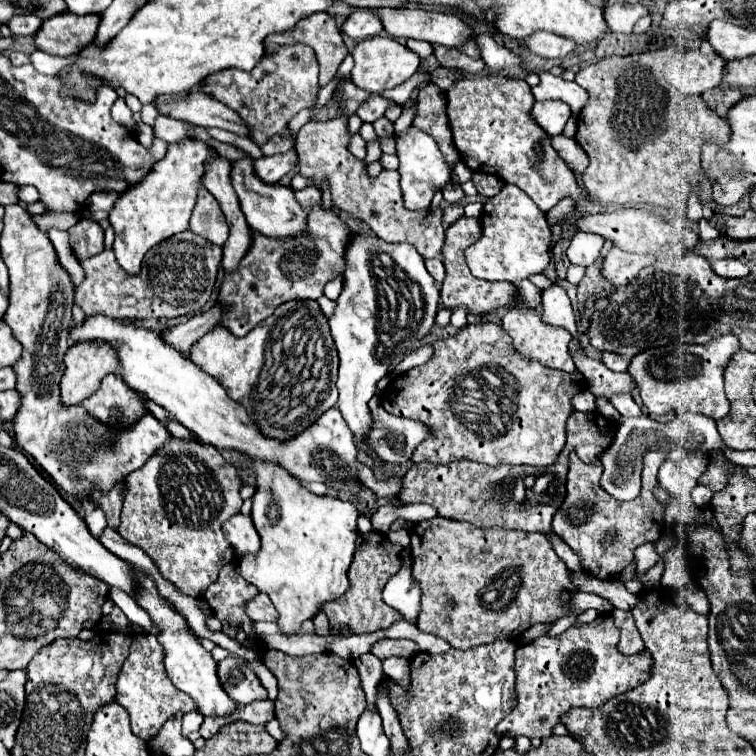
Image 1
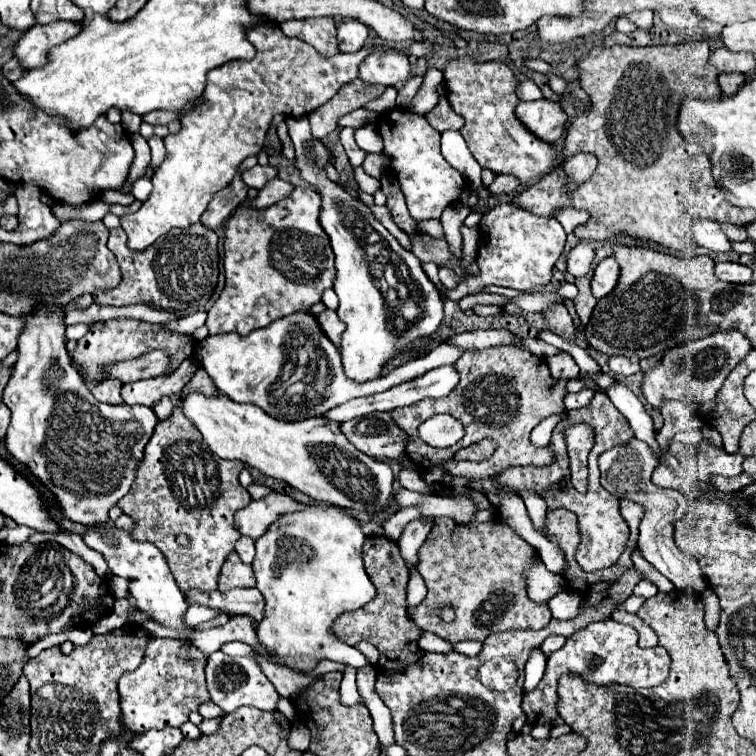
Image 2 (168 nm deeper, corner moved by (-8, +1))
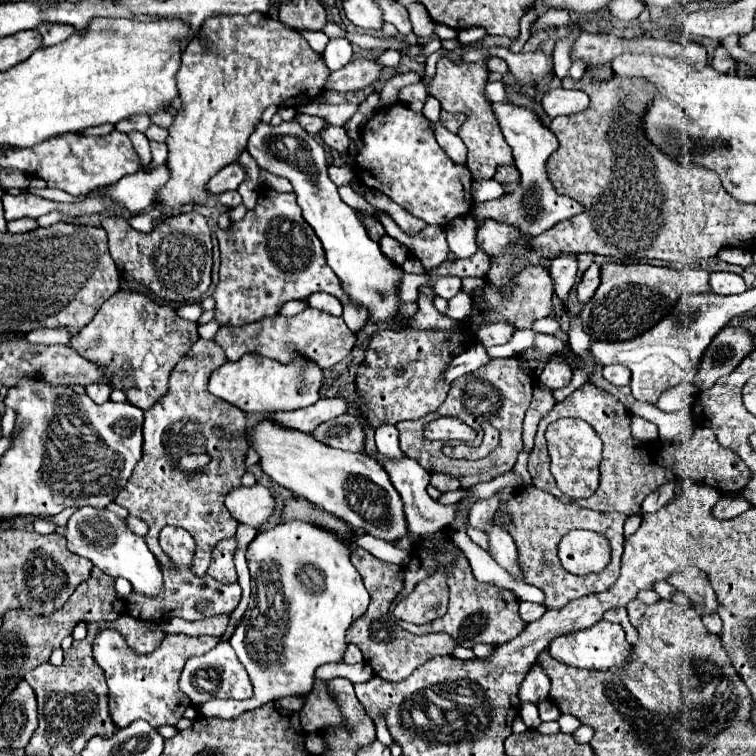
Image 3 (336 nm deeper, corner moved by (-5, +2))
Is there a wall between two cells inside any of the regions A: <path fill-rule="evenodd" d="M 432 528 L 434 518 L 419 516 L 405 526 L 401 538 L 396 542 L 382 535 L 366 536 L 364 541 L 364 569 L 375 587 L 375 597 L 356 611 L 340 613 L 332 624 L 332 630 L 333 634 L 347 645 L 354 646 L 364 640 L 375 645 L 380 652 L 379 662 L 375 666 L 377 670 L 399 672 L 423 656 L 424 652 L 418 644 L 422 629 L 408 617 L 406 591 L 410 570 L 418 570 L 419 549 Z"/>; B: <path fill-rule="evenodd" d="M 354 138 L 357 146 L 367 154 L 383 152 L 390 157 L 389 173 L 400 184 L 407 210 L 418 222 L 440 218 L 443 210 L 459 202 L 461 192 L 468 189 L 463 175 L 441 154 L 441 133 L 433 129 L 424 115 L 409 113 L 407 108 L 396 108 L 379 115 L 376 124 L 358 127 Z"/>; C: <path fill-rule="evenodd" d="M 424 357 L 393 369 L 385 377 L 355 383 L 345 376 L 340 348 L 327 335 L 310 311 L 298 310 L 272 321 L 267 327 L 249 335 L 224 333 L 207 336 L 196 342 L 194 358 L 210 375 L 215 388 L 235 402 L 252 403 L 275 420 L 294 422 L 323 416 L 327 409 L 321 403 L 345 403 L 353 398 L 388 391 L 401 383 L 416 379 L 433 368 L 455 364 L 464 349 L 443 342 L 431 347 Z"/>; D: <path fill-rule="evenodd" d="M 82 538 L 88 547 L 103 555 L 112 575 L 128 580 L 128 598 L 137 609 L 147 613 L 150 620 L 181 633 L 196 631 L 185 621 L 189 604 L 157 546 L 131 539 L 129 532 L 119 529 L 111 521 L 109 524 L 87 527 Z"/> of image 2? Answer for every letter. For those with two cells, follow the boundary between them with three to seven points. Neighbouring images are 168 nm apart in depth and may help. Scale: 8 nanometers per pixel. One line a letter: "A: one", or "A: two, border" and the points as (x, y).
A: two, border (396, 541), (399, 554), (410, 569)
B: two, border (376, 123), (377, 131), (382, 138), (382, 151)
C: one
D: one

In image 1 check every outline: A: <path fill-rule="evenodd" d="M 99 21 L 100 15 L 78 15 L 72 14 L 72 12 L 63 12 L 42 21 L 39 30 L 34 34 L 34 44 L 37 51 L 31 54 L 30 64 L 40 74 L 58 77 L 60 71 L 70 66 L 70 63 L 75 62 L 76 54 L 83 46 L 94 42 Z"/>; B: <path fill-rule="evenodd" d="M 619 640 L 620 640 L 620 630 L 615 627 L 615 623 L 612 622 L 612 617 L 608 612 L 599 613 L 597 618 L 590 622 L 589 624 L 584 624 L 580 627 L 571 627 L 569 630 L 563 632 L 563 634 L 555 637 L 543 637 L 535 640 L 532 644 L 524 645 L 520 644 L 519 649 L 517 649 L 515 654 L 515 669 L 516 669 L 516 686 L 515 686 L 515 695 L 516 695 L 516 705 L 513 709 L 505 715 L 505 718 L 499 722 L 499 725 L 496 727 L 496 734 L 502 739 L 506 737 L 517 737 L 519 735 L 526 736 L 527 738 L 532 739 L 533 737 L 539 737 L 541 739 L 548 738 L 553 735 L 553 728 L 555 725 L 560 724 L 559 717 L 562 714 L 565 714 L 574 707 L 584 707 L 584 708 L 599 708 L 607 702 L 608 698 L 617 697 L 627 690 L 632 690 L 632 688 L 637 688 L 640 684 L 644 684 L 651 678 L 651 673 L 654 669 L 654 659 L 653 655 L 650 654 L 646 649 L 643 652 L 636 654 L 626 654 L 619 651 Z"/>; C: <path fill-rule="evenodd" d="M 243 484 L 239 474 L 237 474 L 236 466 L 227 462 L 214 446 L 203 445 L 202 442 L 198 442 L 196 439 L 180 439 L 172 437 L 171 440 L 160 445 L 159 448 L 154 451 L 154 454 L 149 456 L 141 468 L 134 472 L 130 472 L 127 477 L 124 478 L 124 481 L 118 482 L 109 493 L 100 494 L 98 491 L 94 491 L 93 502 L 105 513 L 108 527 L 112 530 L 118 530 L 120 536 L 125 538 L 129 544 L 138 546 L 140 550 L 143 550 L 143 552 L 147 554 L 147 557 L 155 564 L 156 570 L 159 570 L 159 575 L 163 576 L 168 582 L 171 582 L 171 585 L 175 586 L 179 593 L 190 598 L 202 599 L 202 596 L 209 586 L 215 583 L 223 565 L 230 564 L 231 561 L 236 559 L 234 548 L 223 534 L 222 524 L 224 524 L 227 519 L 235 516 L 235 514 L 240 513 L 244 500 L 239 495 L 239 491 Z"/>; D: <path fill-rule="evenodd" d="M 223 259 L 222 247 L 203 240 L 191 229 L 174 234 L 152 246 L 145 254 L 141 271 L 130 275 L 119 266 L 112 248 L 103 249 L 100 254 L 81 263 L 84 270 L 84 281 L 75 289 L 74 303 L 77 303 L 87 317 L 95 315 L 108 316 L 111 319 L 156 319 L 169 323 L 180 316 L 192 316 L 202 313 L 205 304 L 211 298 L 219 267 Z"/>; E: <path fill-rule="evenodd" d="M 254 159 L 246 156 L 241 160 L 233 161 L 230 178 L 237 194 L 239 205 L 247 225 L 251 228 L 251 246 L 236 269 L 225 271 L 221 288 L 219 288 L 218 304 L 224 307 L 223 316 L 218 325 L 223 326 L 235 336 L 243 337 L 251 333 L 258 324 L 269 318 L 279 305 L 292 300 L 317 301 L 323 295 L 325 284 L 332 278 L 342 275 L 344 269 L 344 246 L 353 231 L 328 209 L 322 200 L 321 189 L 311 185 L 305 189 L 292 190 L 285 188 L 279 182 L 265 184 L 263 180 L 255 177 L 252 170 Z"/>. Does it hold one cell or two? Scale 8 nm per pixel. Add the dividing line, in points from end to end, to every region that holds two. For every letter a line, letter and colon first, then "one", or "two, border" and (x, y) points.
A: two, border (37, 51), (41, 50), (52, 56), (75, 55)
B: one
C: two, border (124, 480), (125, 491), (122, 497), (117, 529)
D: one
E: two, border (294, 192), (294, 200), (305, 216), (305, 225), (298, 235), (271, 237), (251, 229)

